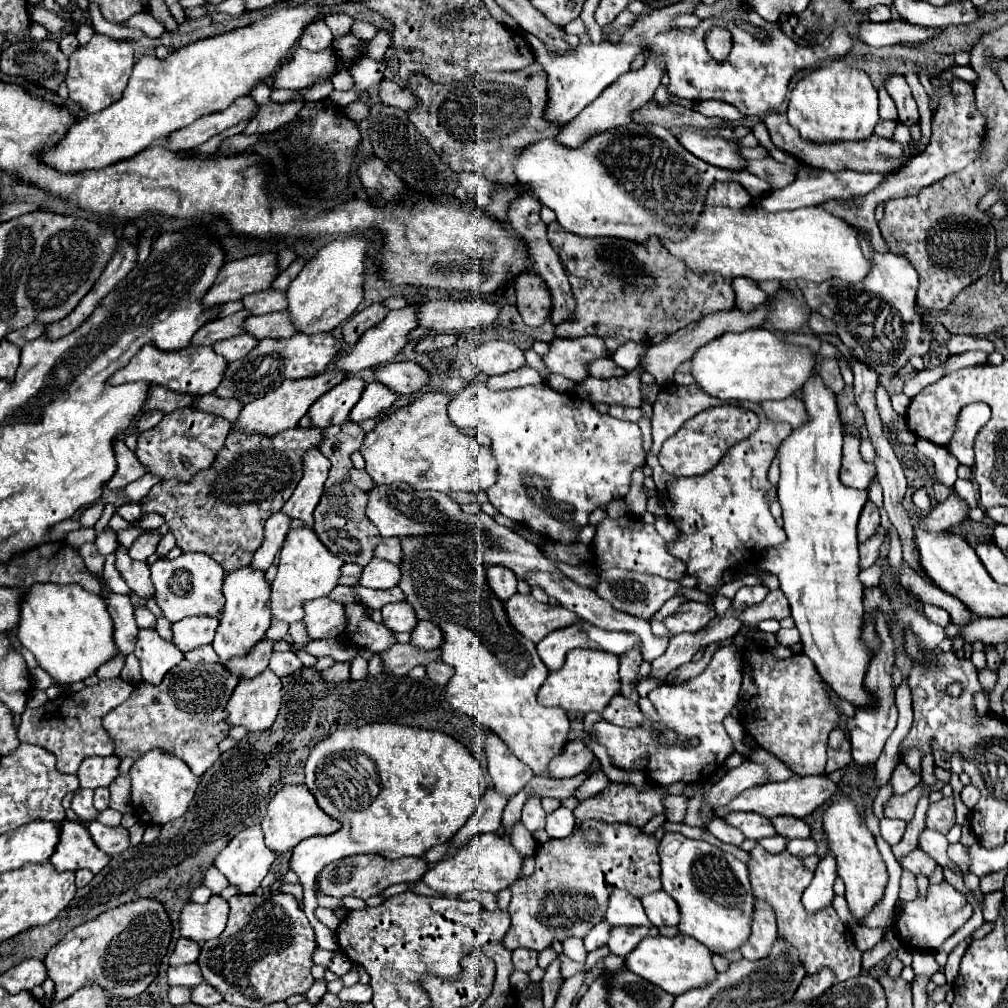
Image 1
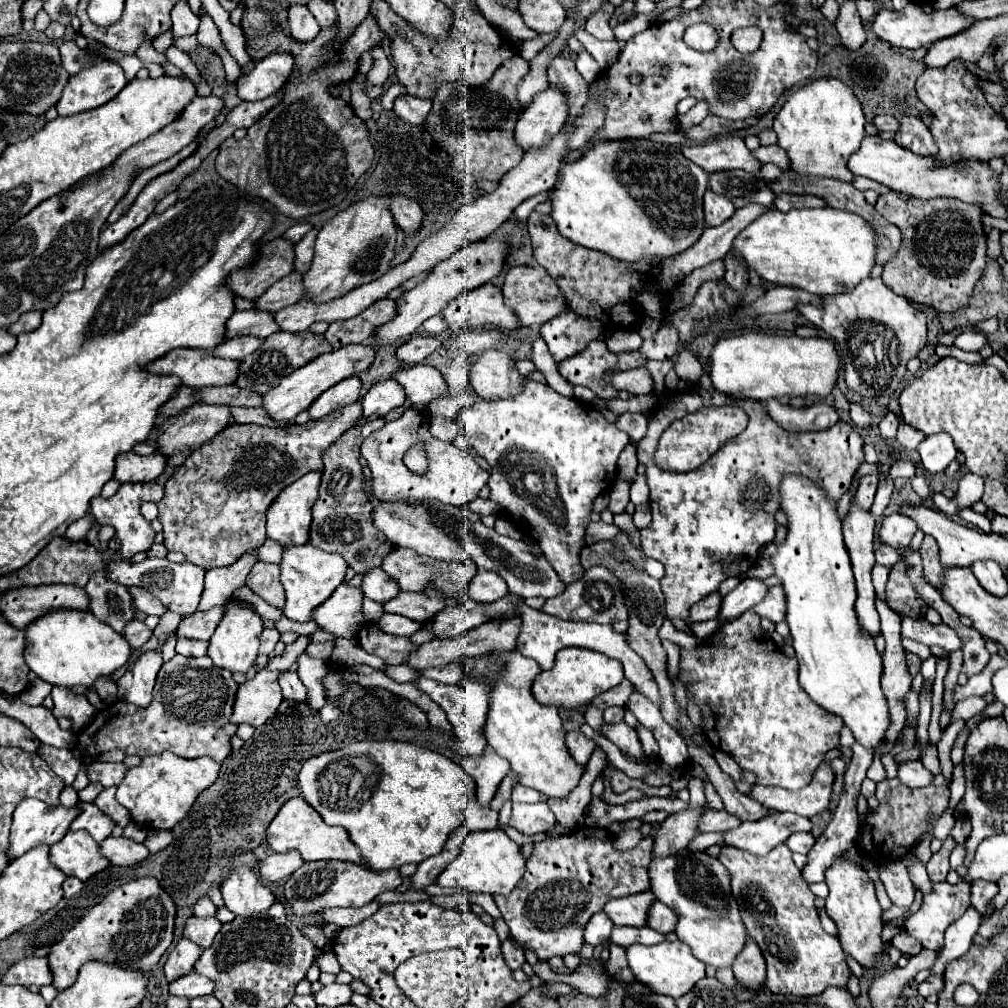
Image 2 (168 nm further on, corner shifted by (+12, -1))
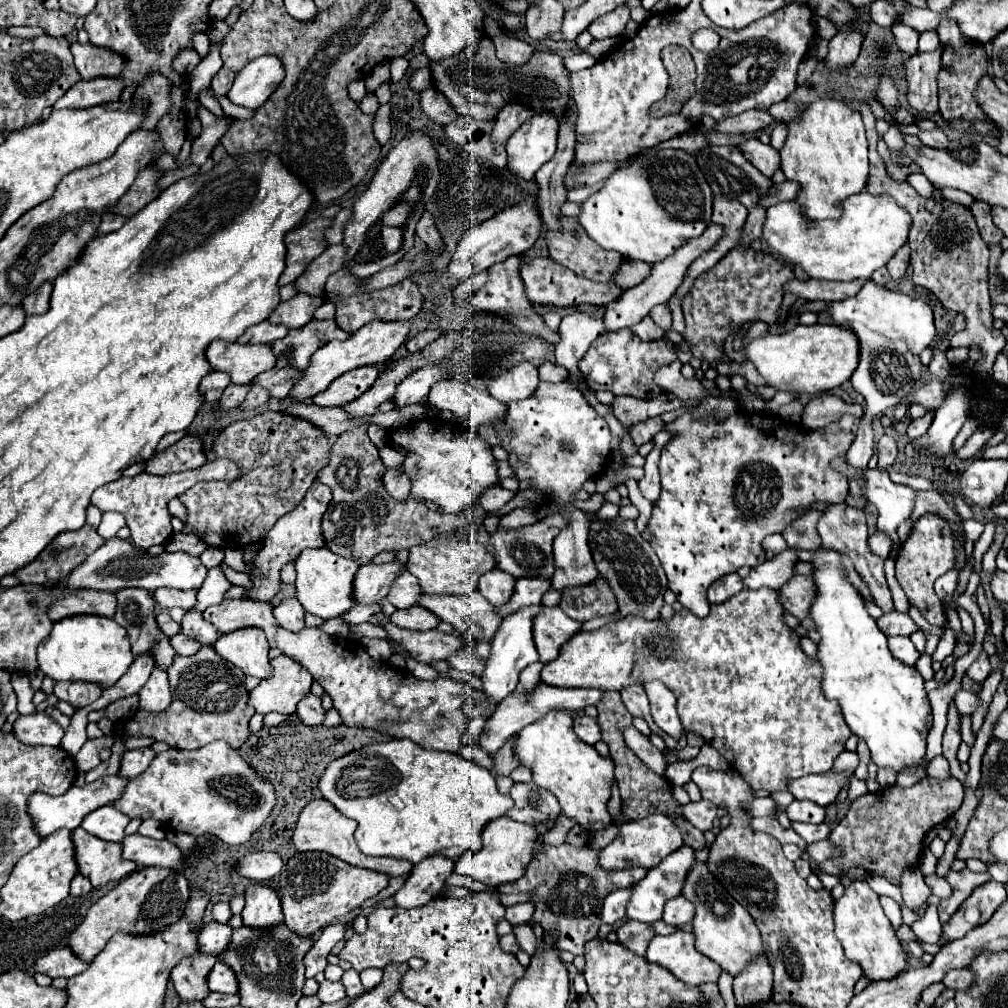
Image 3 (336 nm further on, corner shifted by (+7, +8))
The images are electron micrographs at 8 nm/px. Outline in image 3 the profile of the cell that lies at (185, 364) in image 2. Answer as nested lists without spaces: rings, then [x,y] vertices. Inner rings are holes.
[[[213,340],[205,356],[213,370],[227,372],[233,384],[249,384],[257,374],[275,366],[269,344],[227,344]]]

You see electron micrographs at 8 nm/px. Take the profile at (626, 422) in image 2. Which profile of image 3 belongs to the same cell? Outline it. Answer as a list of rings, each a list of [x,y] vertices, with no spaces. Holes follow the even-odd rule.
[[[647,418],[643,422],[637,422],[631,426],[631,438],[637,446],[653,440],[653,436],[663,428],[663,420],[661,418]]]

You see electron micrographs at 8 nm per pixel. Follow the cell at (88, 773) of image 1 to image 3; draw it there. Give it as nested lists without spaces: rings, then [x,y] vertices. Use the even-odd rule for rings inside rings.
[[[139,748],[139,750],[127,750],[125,756],[121,756],[121,770],[119,774],[125,778],[139,776],[147,770],[149,762],[155,758],[155,752],[151,748]]]

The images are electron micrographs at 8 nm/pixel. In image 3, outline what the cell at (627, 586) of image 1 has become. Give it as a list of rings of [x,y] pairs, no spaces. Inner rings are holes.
[[[597,576],[585,586],[565,588],[561,592],[559,608],[573,620],[587,622],[597,616],[609,616],[619,610],[617,600],[609,582],[603,576]]]

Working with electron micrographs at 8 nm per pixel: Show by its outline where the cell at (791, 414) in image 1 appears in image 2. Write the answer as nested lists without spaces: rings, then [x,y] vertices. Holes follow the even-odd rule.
[[[774,399],[768,401],[768,415],[780,423],[786,431],[792,433],[806,433],[806,431],[822,431],[832,427],[840,417],[834,407],[826,403],[806,405],[802,409],[794,409],[790,405],[782,405]]]

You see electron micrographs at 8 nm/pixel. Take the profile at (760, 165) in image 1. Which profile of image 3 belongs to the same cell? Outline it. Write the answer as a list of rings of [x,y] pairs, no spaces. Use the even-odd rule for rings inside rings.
[[[905,244],[905,246],[901,246],[901,248],[897,250],[897,254],[889,260],[887,270],[889,270],[889,274],[891,274],[895,280],[899,280],[899,278],[905,274],[907,264],[909,264],[909,244]]]

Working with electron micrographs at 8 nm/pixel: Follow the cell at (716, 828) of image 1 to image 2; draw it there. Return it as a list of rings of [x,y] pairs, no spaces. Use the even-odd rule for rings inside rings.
[[[770,811],[760,821],[744,821],[736,829],[726,831],[724,843],[752,851],[756,855],[764,855],[772,847],[784,843],[792,833],[810,829],[812,823],[808,817],[800,817],[796,813]]]

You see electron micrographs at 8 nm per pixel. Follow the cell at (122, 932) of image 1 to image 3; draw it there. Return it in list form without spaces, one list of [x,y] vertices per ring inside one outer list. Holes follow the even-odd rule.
[[[143,868],[139,872],[133,872],[87,910],[85,920],[69,938],[69,948],[83,962],[91,962],[117,932],[151,934],[165,930],[165,926],[171,926],[183,918],[189,894],[191,892],[187,878],[171,868]]]

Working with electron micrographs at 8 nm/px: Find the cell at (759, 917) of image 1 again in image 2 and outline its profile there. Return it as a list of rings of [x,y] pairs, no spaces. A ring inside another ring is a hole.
[[[748,939],[742,953],[736,957],[736,963],[732,965],[736,981],[748,991],[760,991],[766,981],[766,963],[762,957],[762,951]]]

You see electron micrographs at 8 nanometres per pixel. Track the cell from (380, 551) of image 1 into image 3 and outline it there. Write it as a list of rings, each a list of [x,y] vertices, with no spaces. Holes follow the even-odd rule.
[[[437,536],[435,546],[433,546],[433,540],[419,544],[419,546],[411,546],[405,568],[413,576],[417,576],[421,590],[425,594],[461,594],[465,596],[477,590],[479,576],[487,570],[493,570],[495,562],[491,554],[479,542],[471,542],[471,540],[461,542],[451,536]]]

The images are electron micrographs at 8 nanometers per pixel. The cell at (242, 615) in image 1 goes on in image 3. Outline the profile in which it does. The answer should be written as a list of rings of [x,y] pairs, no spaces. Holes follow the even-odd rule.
[[[241,628],[233,634],[223,634],[215,642],[215,650],[227,662],[241,668],[245,674],[267,678],[271,674],[269,668],[269,642],[263,630],[257,628]]]

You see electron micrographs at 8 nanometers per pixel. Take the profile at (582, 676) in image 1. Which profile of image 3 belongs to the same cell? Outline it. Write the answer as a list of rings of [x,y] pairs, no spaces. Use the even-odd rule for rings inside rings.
[[[771,588],[741,590],[737,596],[725,600],[723,604],[713,604],[707,618],[697,618],[689,610],[683,610],[681,614],[675,614],[669,622],[665,622],[665,620],[649,622],[649,620],[631,616],[631,618],[619,618],[593,632],[577,632],[569,642],[565,642],[565,646],[561,646],[557,660],[545,664],[541,670],[541,682],[549,684],[549,686],[557,686],[557,688],[621,690],[629,684],[643,684],[643,682],[649,682],[655,678],[663,680],[671,688],[671,692],[677,696],[677,712],[679,712],[679,718],[681,718],[685,730],[703,736],[707,744],[711,744],[715,750],[719,750],[719,754],[731,764],[733,770],[737,770],[743,776],[743,780],[753,790],[763,788],[767,792],[775,792],[775,790],[781,790],[787,780],[801,778],[807,774],[823,774],[823,772],[815,772],[815,770],[829,770],[833,766],[835,756],[845,750],[845,742],[851,736],[851,730],[847,728],[847,722],[845,722],[837,702],[825,700],[825,696],[821,692],[821,668],[815,664],[813,658],[805,656],[803,650],[799,648],[799,636],[783,622],[783,606],[777,598],[777,592]]]

